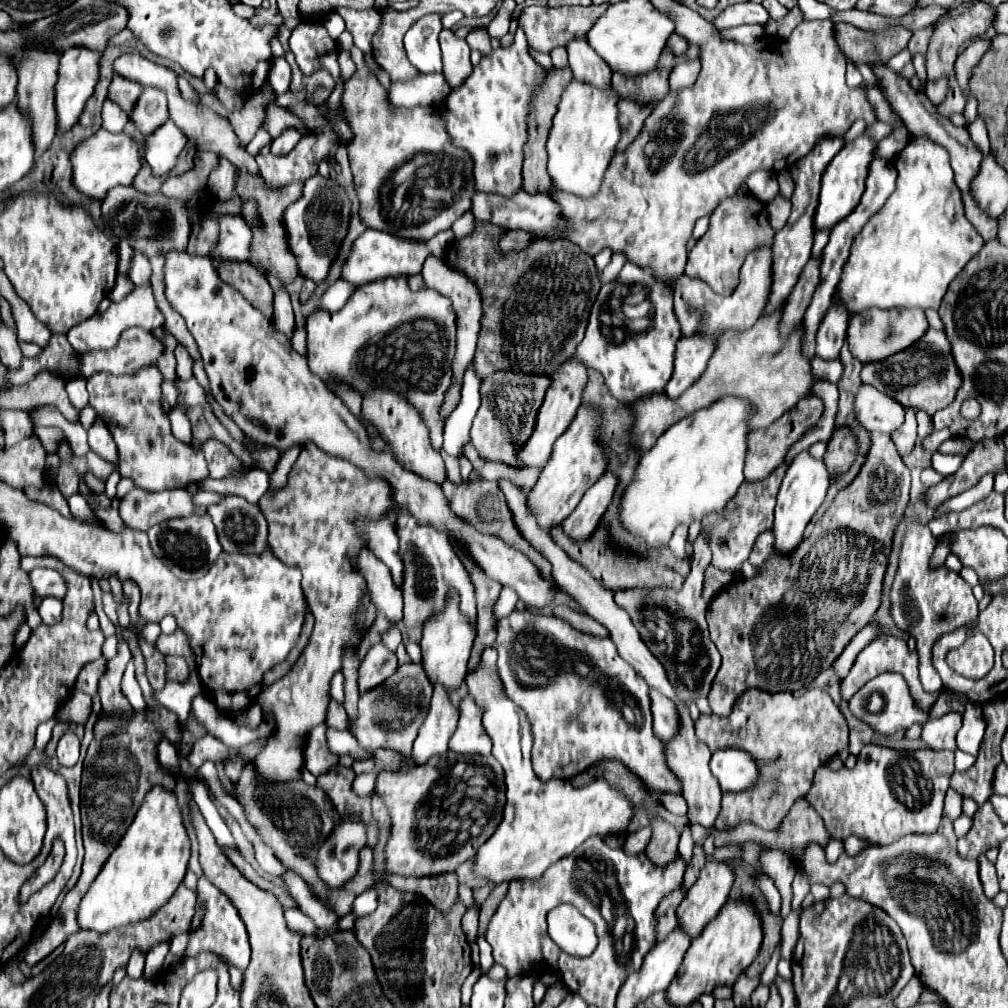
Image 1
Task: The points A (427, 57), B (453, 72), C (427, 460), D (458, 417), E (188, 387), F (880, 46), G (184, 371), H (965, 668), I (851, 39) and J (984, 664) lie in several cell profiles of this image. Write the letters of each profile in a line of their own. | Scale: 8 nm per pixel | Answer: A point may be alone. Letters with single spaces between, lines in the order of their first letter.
A
B
C
D
E
F I
G
H J

